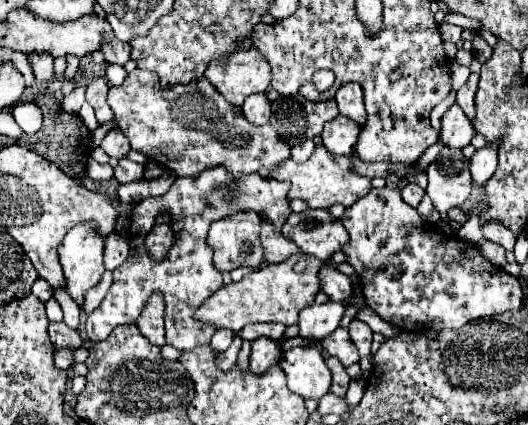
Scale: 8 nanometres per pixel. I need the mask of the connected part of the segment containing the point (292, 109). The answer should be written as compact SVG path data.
M280 96L276 102L272 102L270 124L278 136L286 140L286 144L296 146L318 136L324 124L336 116L336 100L310 102L302 96Z

